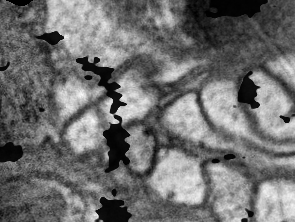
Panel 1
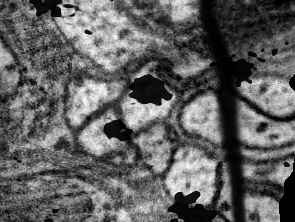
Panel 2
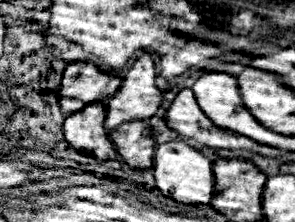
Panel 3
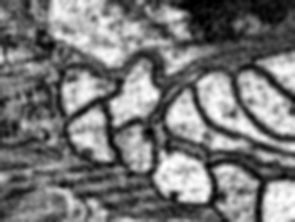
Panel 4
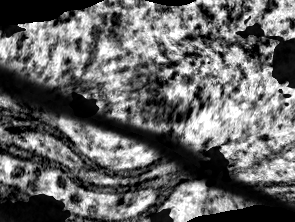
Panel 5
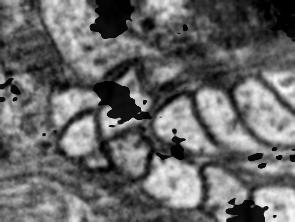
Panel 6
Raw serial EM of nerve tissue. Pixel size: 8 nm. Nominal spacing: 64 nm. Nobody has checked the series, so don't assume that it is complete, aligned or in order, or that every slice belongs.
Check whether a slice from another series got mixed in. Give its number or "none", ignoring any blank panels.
5

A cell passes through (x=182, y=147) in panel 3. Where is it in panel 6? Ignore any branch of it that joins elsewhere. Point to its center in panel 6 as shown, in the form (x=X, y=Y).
(x=177, y=185)

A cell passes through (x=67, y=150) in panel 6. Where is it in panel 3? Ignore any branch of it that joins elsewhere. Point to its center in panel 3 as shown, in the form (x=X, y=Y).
(x=85, y=132)

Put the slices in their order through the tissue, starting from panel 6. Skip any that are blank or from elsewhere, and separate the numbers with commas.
6, 2, 1, 4, 3

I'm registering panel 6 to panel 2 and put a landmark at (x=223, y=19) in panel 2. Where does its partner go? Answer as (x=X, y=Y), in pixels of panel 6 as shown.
(x=241, y=12)

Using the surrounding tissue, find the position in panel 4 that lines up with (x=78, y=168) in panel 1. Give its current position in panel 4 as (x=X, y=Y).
(x=78, y=169)

